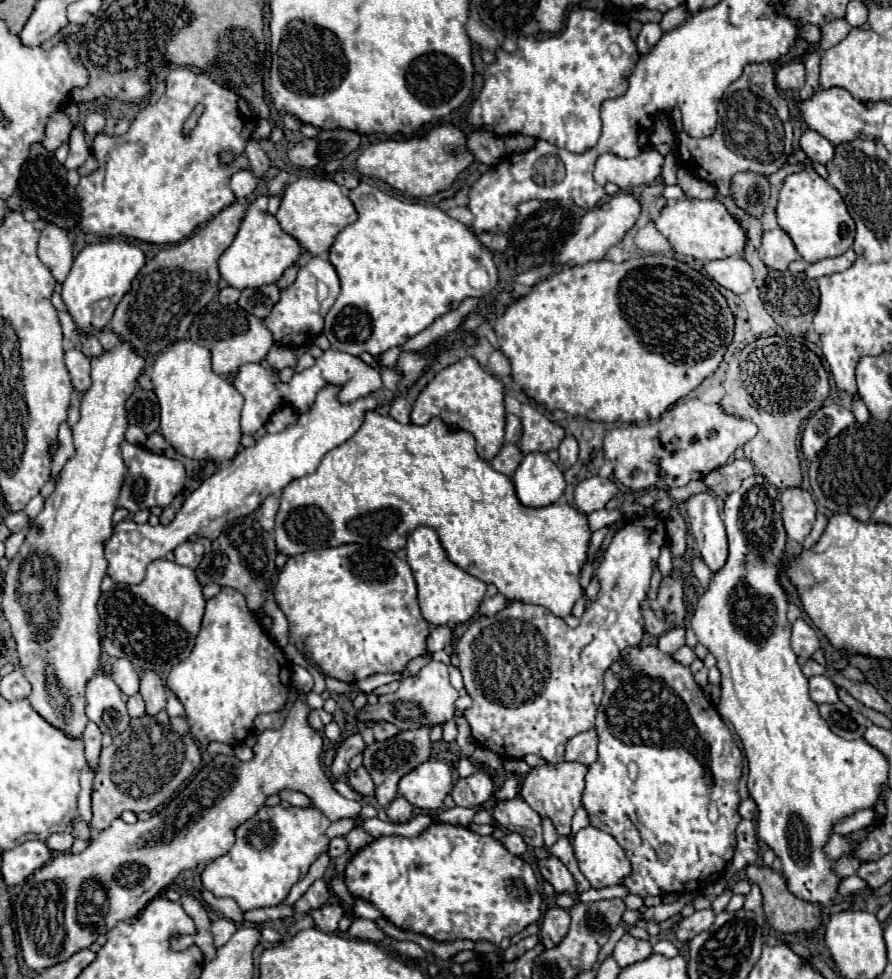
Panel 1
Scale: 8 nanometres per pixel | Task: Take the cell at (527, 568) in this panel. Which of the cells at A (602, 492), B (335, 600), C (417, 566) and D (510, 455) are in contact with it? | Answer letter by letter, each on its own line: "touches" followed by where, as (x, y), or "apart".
A: touches (579, 510)
B: touches (345, 544)
C: touches (444, 551)
D: touches (498, 471)

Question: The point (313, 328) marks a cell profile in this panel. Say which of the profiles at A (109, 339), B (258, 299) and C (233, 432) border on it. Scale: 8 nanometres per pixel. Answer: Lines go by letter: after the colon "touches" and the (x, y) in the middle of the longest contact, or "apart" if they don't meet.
A: apart
B: touches (272, 305)
C: apart

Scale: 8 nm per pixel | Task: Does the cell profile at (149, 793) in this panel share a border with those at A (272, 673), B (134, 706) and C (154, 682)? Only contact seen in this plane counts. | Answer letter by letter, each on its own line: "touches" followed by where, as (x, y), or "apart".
A: touches (193, 738)
B: touches (137, 716)
C: touches (156, 713)

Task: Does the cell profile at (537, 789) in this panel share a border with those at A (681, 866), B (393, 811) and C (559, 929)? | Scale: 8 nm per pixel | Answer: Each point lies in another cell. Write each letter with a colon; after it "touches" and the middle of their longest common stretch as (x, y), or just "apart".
A: touches (584, 785)
B: apart
C: apart

